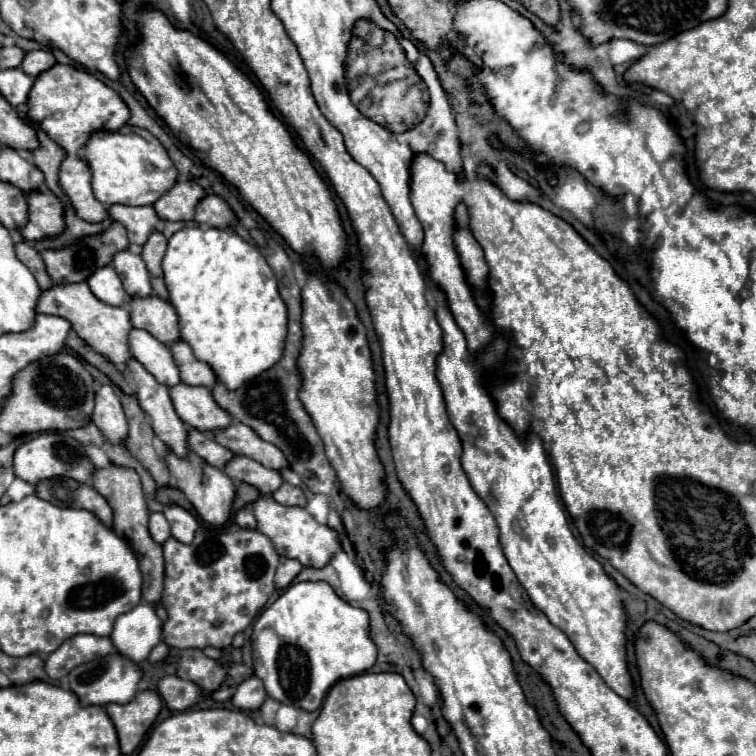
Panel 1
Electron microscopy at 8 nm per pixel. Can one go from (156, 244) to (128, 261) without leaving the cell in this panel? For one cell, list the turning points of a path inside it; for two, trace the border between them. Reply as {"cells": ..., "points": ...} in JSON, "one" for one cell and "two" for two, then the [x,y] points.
{"cells":"two","points":[[139,251],[139,253],[142,255],[143,261],[145,262],[145,265],[147,266],[147,269],[149,270],[149,275],[151,276],[152,294]]}

